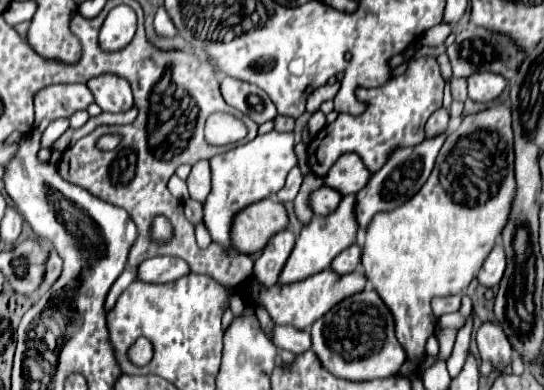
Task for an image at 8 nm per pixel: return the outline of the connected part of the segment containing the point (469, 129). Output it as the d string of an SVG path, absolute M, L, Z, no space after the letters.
M496 104L478 114L468 114L458 130L452 132L452 136L448 134L428 182L414 198L402 204L402 208L398 206L392 212L376 214L368 224L366 240L362 244L362 268L366 270L366 278L372 282L378 296L394 314L396 338L406 350L410 362L420 364L424 360L424 344L436 328L430 300L434 296L462 294L468 288L506 224L514 190L516 180L510 106Z

